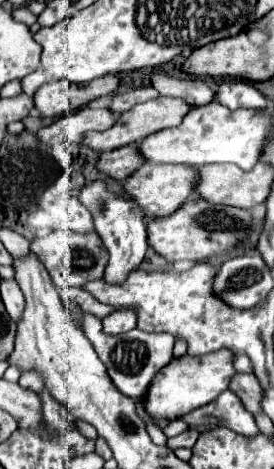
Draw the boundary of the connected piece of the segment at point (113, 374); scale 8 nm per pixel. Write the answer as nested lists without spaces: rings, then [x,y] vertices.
[[[82,311],[80,319],[82,319],[82,331],[94,345],[100,361],[106,365],[112,383],[122,393],[128,393],[128,397],[132,397],[132,399],[140,399],[144,395],[144,391],[148,389],[156,371],[160,371],[164,365],[168,365],[172,361],[174,337],[170,333],[146,333],[140,329],[132,329],[132,331],[120,333],[120,335],[106,335],[102,331],[102,321],[98,317],[94,317],[92,313]]]

